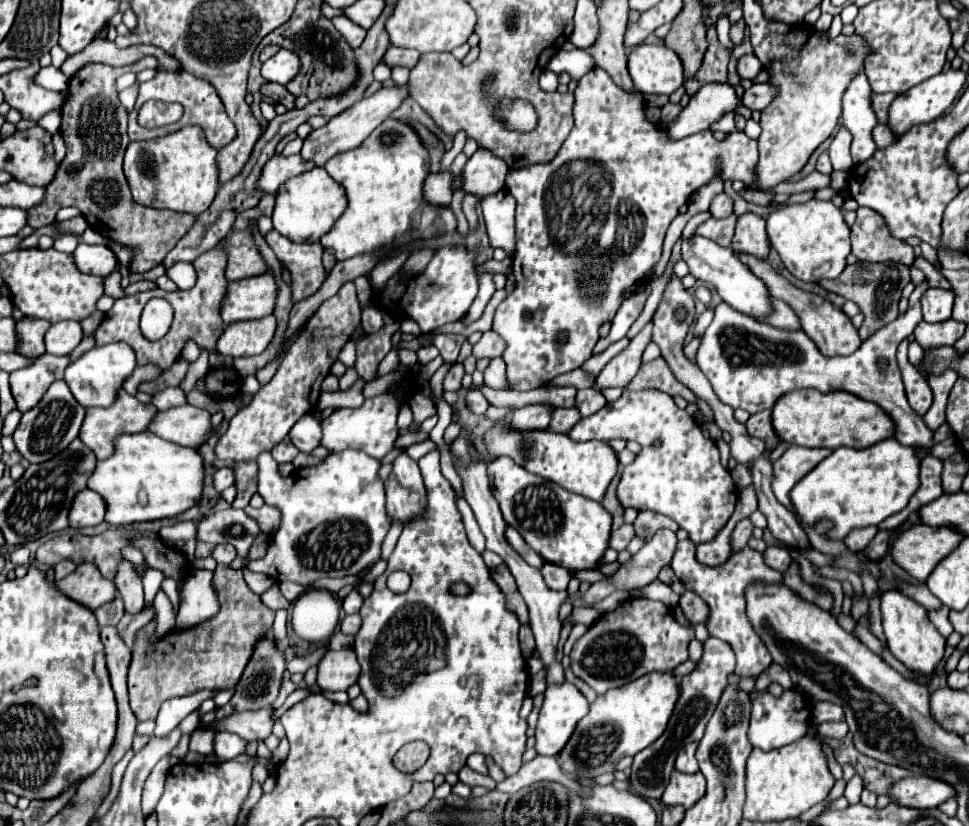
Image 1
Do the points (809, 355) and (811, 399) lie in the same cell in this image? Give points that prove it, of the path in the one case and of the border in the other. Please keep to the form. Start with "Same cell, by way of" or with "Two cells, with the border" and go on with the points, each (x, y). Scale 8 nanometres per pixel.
Two cells, with the border (771, 409), (774, 402), (780, 396), (799, 389), (816, 389), (823, 393), (844, 391), (855, 394), (858, 398), (862, 398), (862, 400), (866, 400)

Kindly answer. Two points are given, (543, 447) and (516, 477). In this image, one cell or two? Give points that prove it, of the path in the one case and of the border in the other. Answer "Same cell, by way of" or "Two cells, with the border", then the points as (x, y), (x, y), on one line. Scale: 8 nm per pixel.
Two cells, with the border (496, 458), (507, 456), (524, 470), (537, 474), (546, 480), (551, 480), (568, 490), (568, 492), (575, 492), (590, 498), (590, 500), (601, 502)

